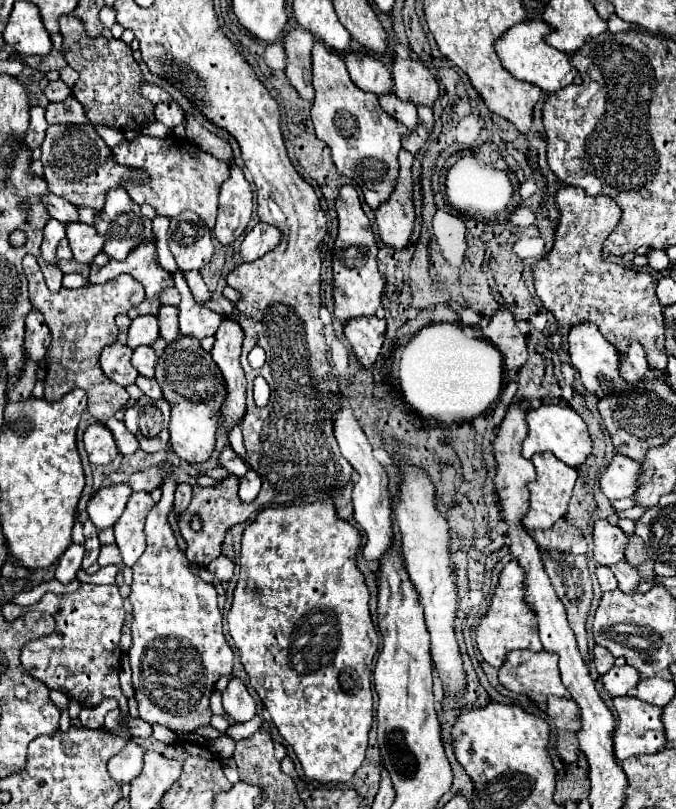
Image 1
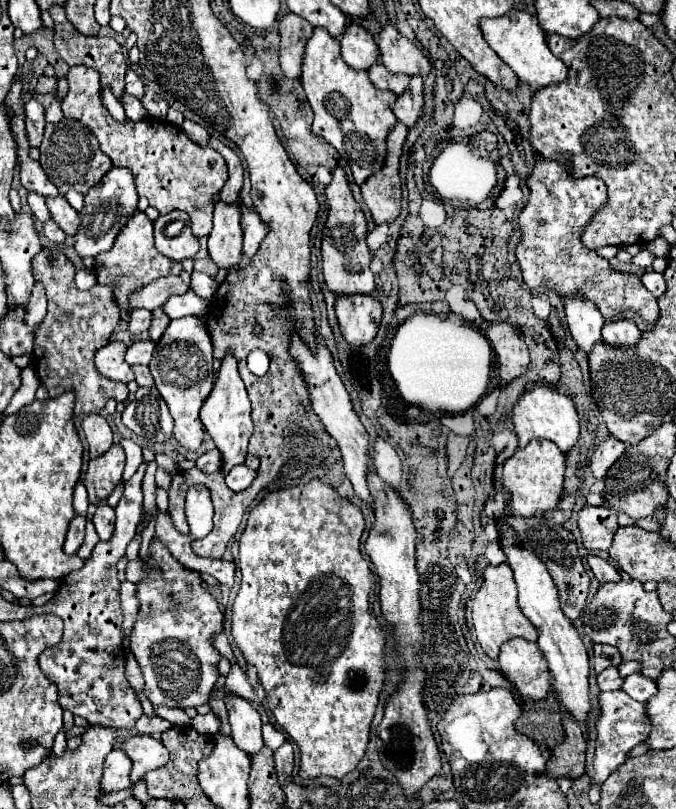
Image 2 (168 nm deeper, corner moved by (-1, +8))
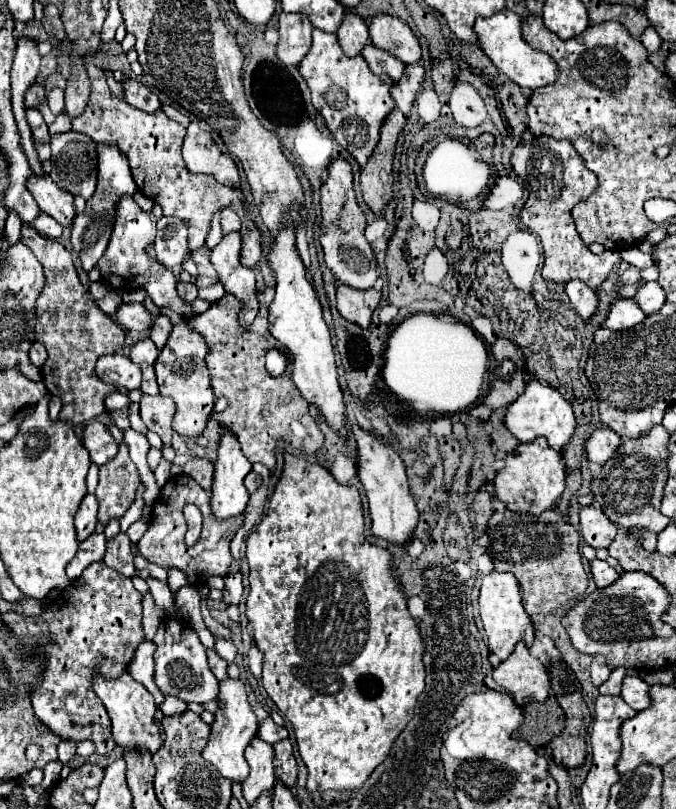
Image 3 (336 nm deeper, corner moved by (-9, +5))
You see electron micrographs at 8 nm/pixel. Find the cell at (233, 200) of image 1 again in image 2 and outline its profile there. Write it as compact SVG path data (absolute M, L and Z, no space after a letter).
M222 201L216 203L214 227L208 237L208 255L222 269L238 267L242 259L242 227L238 201L234 205L226 205Z

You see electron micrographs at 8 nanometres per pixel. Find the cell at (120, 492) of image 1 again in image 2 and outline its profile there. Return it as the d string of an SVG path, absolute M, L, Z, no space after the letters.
M100 503L96 507L96 515L92 519L100 541L110 541L114 535L114 509L108 503Z

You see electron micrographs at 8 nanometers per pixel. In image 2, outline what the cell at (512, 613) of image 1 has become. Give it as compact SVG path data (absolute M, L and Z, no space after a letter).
M502 563L496 567L490 565L484 569L484 583L472 601L472 623L476 629L478 643L490 659L496 659L500 645L514 637L522 637L526 641L536 641L538 633L534 631L534 627L530 627L528 619L524 617L524 613L518 607L516 581L514 581L514 575L512 575L512 569L508 563Z

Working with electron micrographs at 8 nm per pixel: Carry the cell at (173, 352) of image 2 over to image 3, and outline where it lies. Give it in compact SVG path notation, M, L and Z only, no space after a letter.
M163 308L162 314L166 314L172 320L173 329L164 350L160 352L160 356L154 364L160 394L170 396L176 402L176 416L172 422L174 430L186 438L198 438L204 432L206 422L208 422L212 408L214 408L214 402L216 402L212 386L210 386L210 374L206 370L208 348L204 344L202 334L194 332L188 325L186 318L169 308Z

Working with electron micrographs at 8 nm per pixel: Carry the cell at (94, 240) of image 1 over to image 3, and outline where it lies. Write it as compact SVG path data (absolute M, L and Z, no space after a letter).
M32 176L28 182L28 190L34 194L34 200L38 202L42 212L54 216L56 222L60 222L62 226L72 226L76 210L74 196L70 192L58 188L48 176L46 178Z

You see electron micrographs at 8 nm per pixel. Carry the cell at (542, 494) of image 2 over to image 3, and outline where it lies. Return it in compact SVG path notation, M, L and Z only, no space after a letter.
M536 438L532 444L518 444L518 448L506 456L506 466L494 480L494 494L508 506L508 510L538 516L556 506L564 492L564 478L566 464L562 452L550 448L546 438Z

